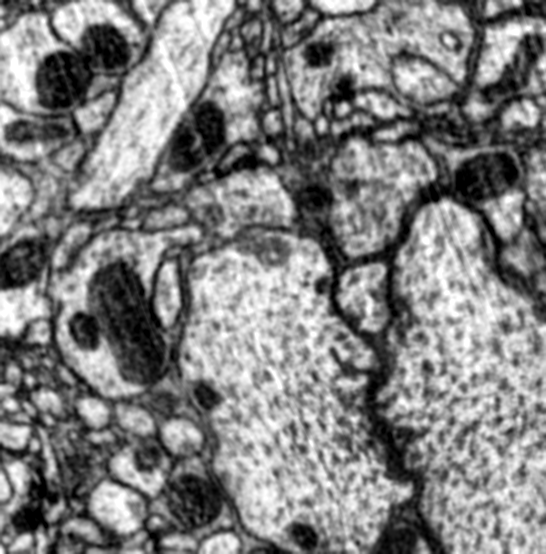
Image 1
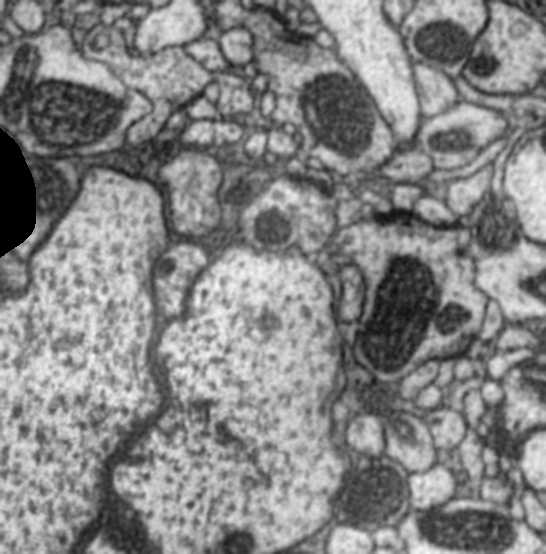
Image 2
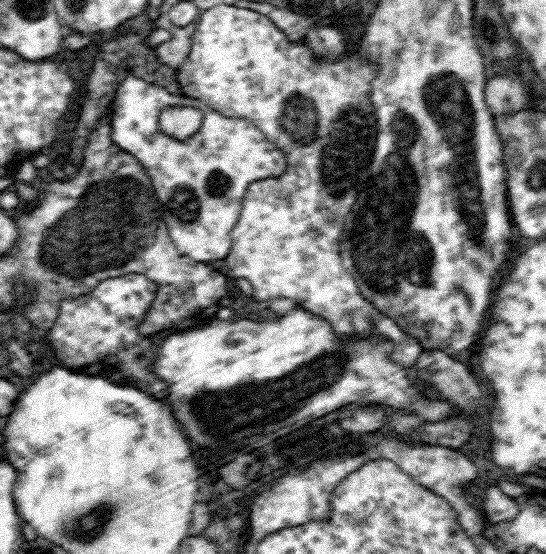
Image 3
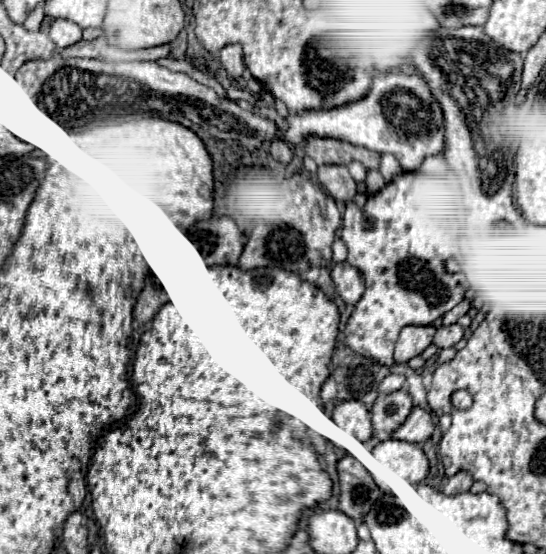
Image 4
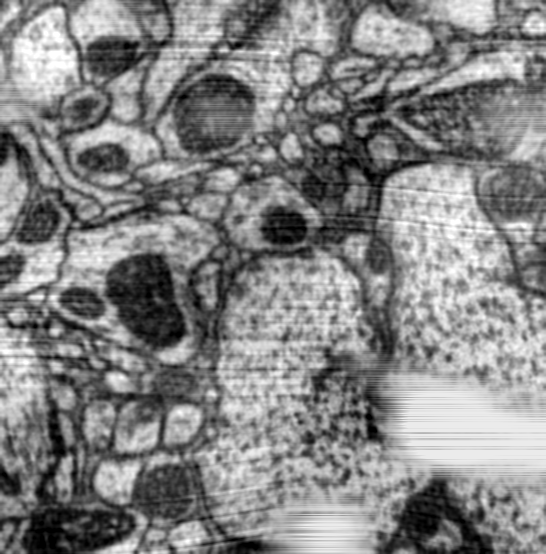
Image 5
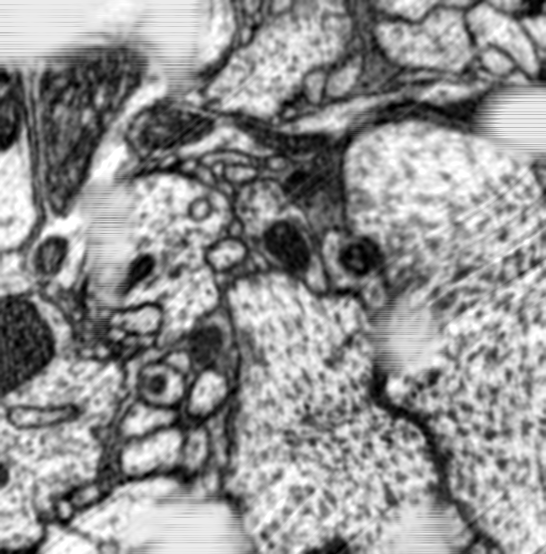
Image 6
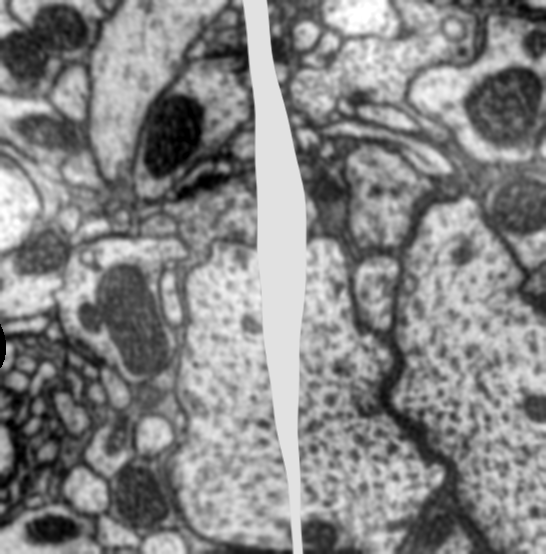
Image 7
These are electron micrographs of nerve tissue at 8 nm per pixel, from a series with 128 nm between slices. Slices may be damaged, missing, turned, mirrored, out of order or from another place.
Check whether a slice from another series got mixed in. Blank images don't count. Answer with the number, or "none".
3

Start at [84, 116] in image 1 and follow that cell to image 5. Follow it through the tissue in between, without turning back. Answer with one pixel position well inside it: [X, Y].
[124, 88]

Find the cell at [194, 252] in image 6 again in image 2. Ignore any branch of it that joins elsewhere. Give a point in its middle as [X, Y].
[421, 304]

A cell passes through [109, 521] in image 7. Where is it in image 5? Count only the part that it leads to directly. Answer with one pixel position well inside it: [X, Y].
[155, 536]

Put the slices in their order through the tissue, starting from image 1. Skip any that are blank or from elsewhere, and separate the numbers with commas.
1, 7, 2, 5, 4, 6

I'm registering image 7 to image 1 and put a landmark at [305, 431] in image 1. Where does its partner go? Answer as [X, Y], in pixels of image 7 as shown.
[319, 430]

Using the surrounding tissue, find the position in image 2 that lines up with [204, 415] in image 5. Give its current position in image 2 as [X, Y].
[339, 422]

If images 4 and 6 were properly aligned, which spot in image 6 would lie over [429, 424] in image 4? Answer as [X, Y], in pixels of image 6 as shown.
[111, 425]

